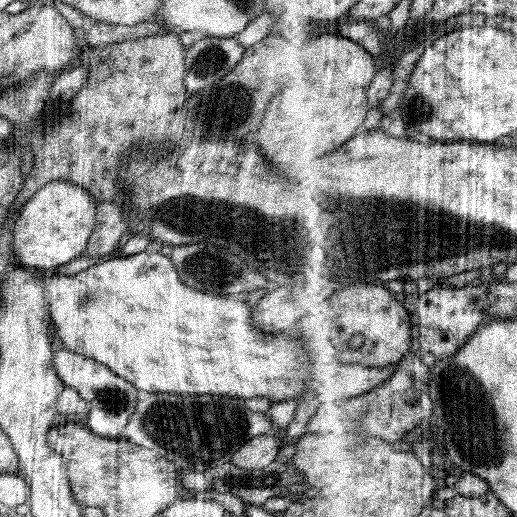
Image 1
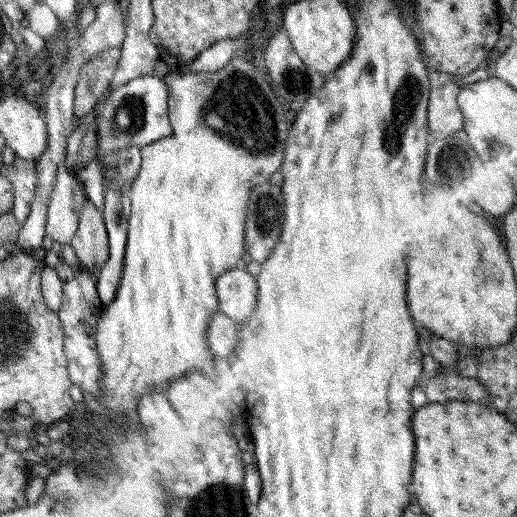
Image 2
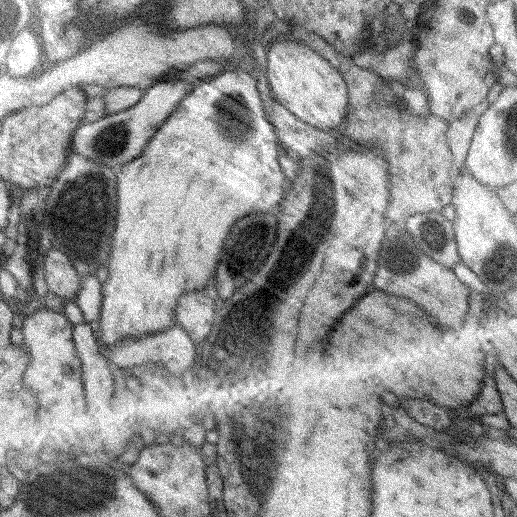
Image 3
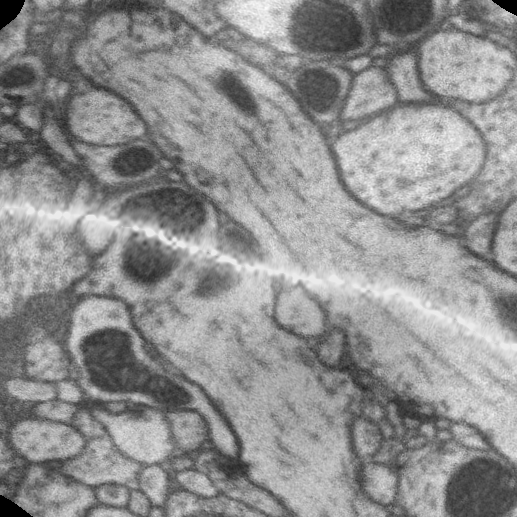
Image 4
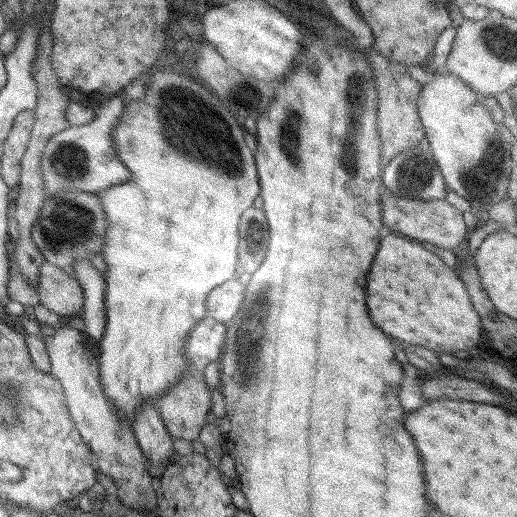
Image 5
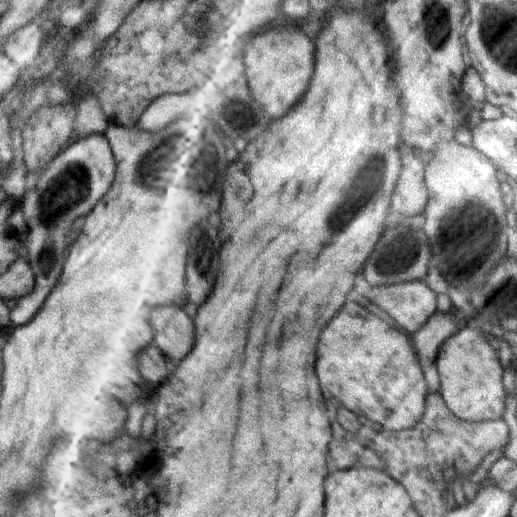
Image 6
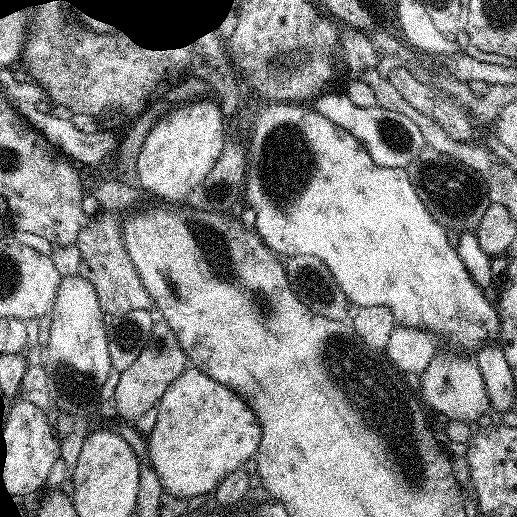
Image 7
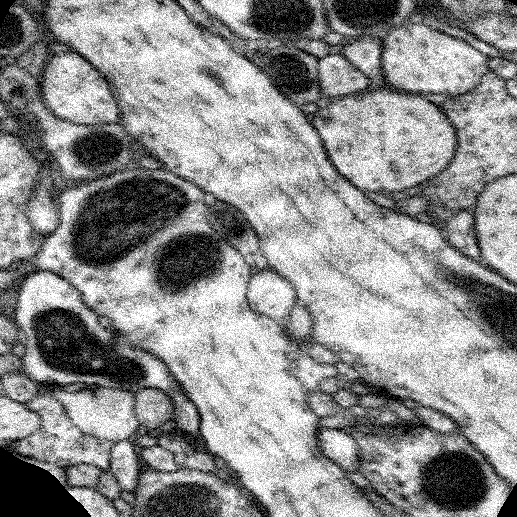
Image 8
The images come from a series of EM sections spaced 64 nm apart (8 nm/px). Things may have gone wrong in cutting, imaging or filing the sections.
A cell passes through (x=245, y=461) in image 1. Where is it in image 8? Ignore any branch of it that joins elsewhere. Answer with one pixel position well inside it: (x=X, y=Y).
(x=154, y=407)

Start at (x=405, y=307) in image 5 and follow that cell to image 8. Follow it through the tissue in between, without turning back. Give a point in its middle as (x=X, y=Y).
(x=387, y=141)

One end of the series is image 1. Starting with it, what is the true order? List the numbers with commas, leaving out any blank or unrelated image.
1, 3, 7, 5, 2, 6, 4, 8

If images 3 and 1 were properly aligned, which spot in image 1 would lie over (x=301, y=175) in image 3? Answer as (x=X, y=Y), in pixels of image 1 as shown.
(x=135, y=238)

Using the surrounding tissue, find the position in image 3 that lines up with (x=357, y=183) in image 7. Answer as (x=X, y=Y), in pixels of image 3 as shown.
(x=172, y=162)

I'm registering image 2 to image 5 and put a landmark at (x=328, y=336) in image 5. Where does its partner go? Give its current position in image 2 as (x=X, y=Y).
(x=352, y=329)

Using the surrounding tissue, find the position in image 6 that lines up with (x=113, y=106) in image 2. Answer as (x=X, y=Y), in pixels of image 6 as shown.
(x=61, y=171)

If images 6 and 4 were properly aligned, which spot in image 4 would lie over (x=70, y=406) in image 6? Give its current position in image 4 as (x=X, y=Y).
(x=324, y=451)

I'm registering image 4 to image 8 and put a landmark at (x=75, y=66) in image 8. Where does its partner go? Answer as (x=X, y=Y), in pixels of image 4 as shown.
(x=96, y=99)

